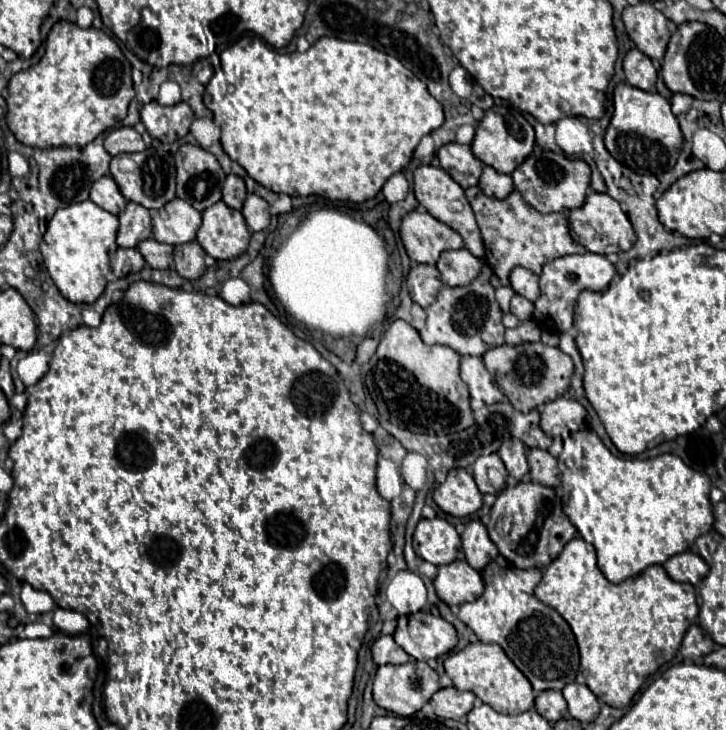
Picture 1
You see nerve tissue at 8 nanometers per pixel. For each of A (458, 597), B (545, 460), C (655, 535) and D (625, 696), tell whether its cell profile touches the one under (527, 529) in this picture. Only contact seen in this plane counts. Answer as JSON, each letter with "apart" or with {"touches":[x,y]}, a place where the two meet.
{"A":"apart","B":{"touches":[542,484]},"C":{"touches":[567,516]},"D":{"touches":[559,552]}}

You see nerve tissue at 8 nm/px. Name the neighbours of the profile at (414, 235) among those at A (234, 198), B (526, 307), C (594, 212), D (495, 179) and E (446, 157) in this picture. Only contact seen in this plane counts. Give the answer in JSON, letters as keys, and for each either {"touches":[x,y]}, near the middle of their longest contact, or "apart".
{"A":"apart","B":"apart","C":"apart","D":"apart","E":"apart"}

